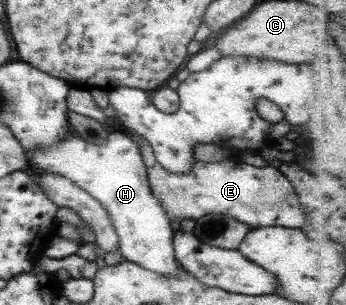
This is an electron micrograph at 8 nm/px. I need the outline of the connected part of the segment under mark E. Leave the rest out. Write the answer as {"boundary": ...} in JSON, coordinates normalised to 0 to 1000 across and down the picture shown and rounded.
{"boundary":[[[367,436],[399,475],[422,548],[436,633],[471,675],[488,725],[529,718],[569,721],[604,698],[633,698],[668,711],[725,751],[806,738],[841,751],[876,751],[882,705],[850,613],[795,548],[766,538],[743,548],[734,538],[685,534],[679,541],[650,518],[630,531],[566,528],[540,567],[488,567],[448,525],[434,475],[399,443]]]}

